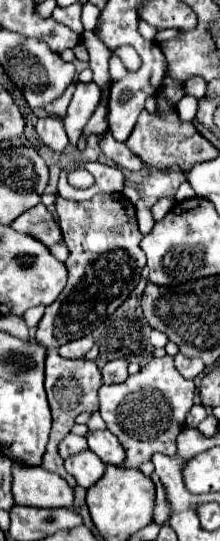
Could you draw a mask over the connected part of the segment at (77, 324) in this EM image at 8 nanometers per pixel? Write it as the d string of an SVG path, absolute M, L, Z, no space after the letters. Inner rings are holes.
M123 192L97 194L93 200L87 202L75 202L57 196L55 208L57 208L63 240L69 248L69 258L65 260L65 266L69 270L69 282L61 292L59 300L55 300L51 306L45 308L45 314L37 326L35 338L39 338L39 342L49 350L79 340L83 336L89 336L95 328L99 328L131 296L133 288L141 278L141 268L145 266L145 254L139 248L143 234L137 228L135 206L129 202L129 198L125 198Z

